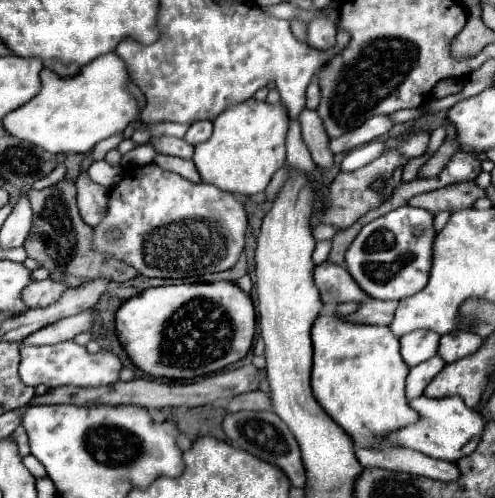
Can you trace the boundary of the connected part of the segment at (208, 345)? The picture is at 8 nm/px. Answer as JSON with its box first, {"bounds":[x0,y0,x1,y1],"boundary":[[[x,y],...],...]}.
{"bounds":[116,282,256,380],"boundary":[[[234,282],[148,288],[116,312],[118,340],[130,360],[150,376],[192,380],[242,360],[254,340],[256,312],[250,296]]]}

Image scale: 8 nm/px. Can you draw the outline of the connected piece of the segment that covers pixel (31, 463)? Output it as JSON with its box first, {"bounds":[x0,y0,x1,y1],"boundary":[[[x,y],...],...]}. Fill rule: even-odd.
{"bounds":[24,454,46,478],"boundary":[[[32,454],[30,456],[26,456],[24,458],[24,466],[36,476],[36,478],[42,478],[42,476],[46,476],[46,470],[44,470],[44,466],[42,466],[42,462],[40,460],[36,460]]]}

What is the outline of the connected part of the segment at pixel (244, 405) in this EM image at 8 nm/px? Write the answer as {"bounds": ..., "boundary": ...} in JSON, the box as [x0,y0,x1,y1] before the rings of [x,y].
{"bounds":[226,390,270,412],"boundary":[[[262,390],[238,394],[226,404],[228,412],[238,412],[238,410],[266,410],[270,408],[270,396]]]}

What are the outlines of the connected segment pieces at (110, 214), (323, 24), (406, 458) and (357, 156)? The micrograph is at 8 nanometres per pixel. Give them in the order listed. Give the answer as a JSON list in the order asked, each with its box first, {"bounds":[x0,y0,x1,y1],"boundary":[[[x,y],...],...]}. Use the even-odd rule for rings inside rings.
[{"bounds":[92,164,248,278],"boundary":[[[146,164],[134,170],[128,170],[120,184],[116,184],[110,192],[106,216],[98,226],[92,228],[92,250],[118,258],[134,266],[142,276],[148,278],[190,278],[202,276],[210,272],[222,272],[232,268],[240,252],[244,250],[244,232],[248,226],[248,216],[242,204],[232,194],[218,190],[210,184],[190,184],[182,176],[162,170],[156,164]],[[106,228],[120,228],[122,236],[116,242],[106,242]]]},{"bounds":[308,18,336,50],"boundary":[[[316,18],[308,24],[308,42],[318,50],[330,50],[336,46],[336,24],[326,18]]]},{"bounds":[356,448,460,482],"boundary":[[[356,448],[356,456],[362,466],[366,468],[386,468],[396,472],[410,472],[414,476],[426,476],[432,480],[452,482],[460,476],[460,470],[454,462],[436,460],[426,454],[406,450],[406,448],[388,448],[388,450],[374,450],[374,448]]]},{"bounds":[340,142,386,172],"boundary":[[[370,142],[366,146],[360,146],[352,152],[348,152],[340,164],[340,172],[352,172],[352,170],[358,170],[358,168],[370,164],[374,158],[378,158],[382,154],[382,150],[386,150],[384,142]]]}]

